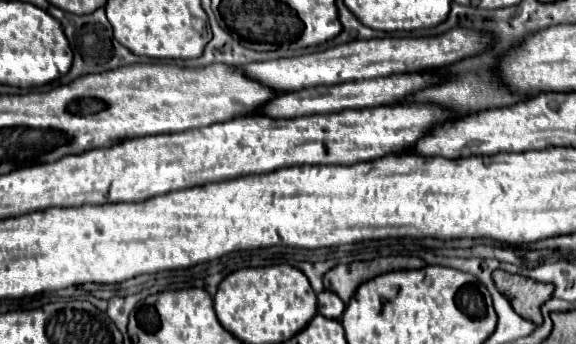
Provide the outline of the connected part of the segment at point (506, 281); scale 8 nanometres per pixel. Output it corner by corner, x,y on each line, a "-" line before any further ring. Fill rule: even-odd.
498,274
494,276
496,288
510,300
516,314
522,318
540,324
540,306
552,298
554,286
552,284
540,284
536,280
518,276
518,274

